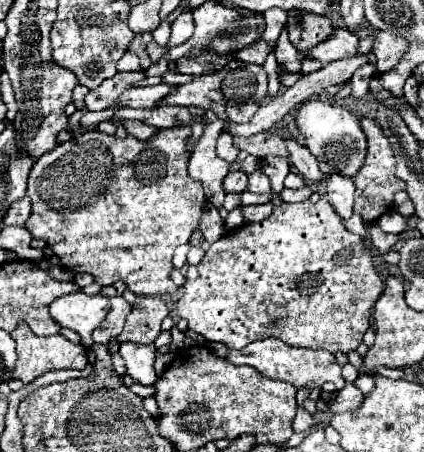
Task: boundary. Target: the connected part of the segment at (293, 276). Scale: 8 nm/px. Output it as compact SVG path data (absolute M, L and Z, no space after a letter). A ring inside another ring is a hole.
M320 198L316 204L310 200L282 204L262 222L228 230L208 248L198 264L198 272L198 280L188 280L182 286L184 294L176 302L176 314L188 320L188 328L196 334L210 342L222 342L234 350L254 340L280 338L290 346L346 354L356 350L362 342L370 326L372 308L384 290L384 282L372 264L372 256L364 248L364 240L346 230L326 198Z

